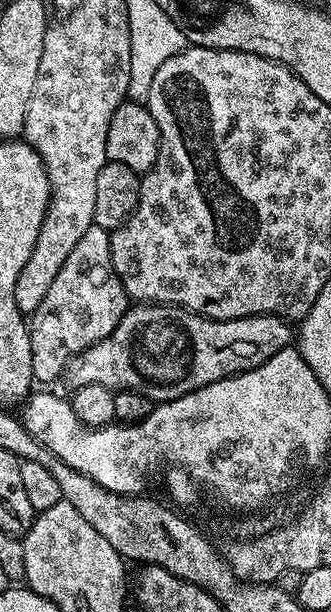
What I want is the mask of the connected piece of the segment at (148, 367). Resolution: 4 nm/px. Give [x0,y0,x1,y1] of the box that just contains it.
[73,305,293,401]

